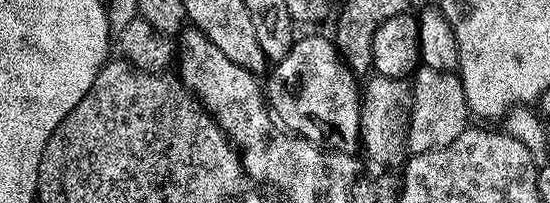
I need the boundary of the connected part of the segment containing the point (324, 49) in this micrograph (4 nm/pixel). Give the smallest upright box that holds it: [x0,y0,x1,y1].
[267,35,362,153]

